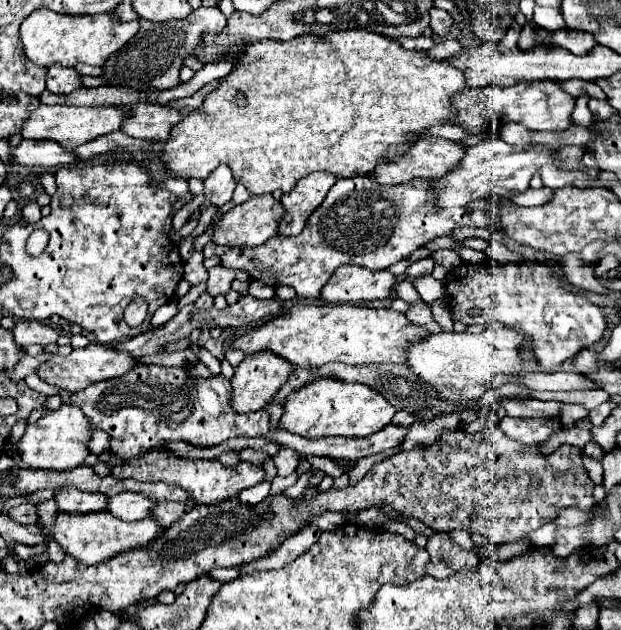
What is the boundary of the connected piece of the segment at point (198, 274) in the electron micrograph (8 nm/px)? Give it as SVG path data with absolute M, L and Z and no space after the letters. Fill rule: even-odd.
M195 251L185 263L185 279L191 283L191 285L197 285L201 281L207 281L207 269L203 265L203 253L201 251Z

